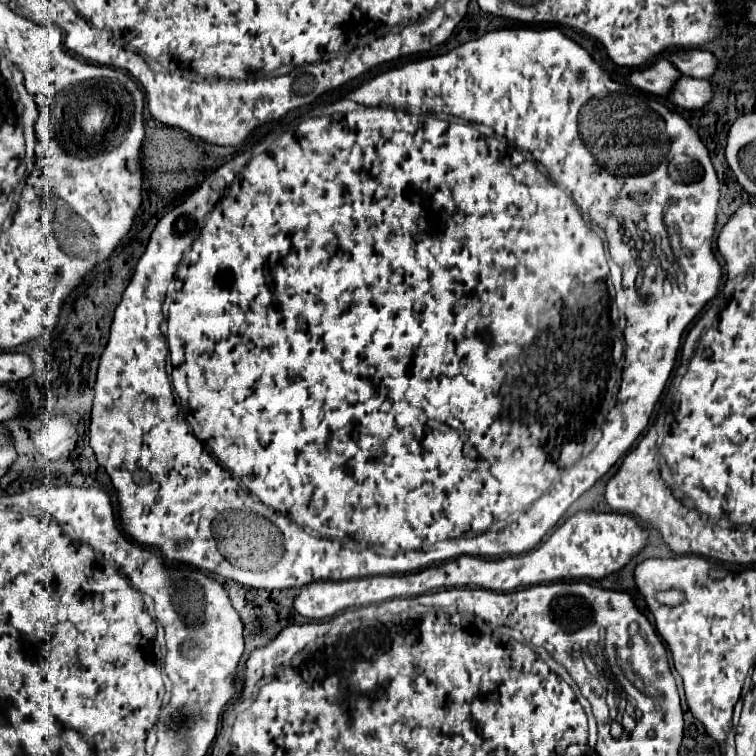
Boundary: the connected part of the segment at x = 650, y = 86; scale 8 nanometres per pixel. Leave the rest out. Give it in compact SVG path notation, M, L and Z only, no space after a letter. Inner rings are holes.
M660 57L654 63L650 63L648 67L632 71L628 75L628 83L642 91L662 97L664 91L668 91L668 87L672 87L672 79L678 79L678 77L680 77L680 73L674 69L674 65L668 59Z

